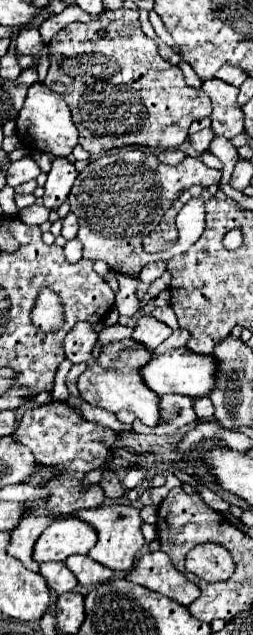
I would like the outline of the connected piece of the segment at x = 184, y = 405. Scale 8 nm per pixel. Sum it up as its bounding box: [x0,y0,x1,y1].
[133,395,197,435]

